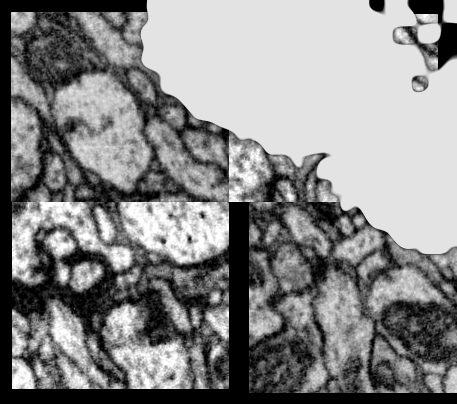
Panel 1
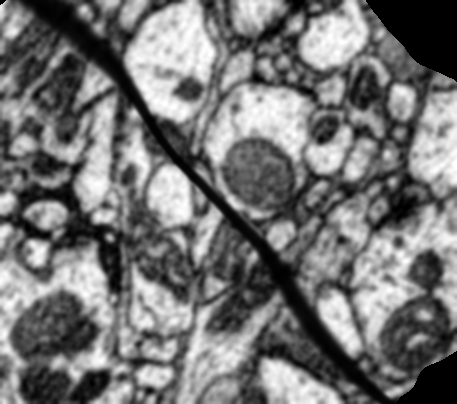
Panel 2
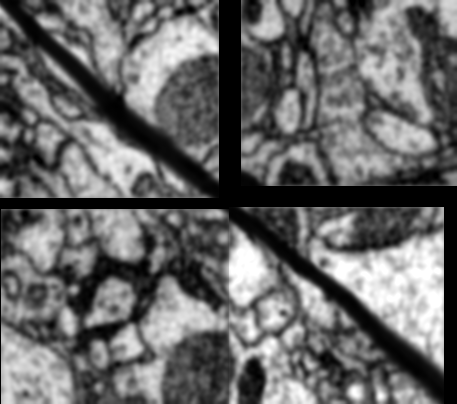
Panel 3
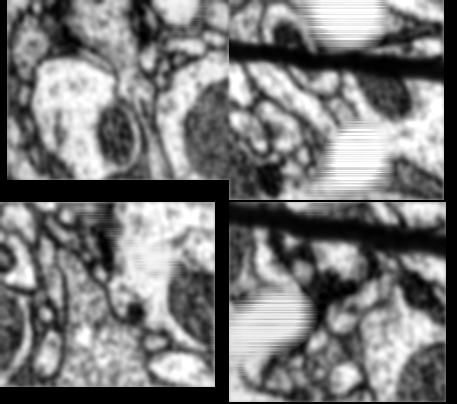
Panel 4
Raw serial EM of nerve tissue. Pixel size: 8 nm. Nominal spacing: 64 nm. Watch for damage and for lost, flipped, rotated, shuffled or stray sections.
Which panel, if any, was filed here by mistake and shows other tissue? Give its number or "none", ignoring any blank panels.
none

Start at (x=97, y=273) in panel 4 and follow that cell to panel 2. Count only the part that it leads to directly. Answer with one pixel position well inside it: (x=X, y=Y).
(x=380, y=209)

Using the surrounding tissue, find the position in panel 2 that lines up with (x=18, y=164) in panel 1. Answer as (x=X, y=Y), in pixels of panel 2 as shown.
(x=255, y=104)

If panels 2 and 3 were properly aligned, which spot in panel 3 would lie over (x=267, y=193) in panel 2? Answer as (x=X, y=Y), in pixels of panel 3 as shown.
(x=245, y=92)

